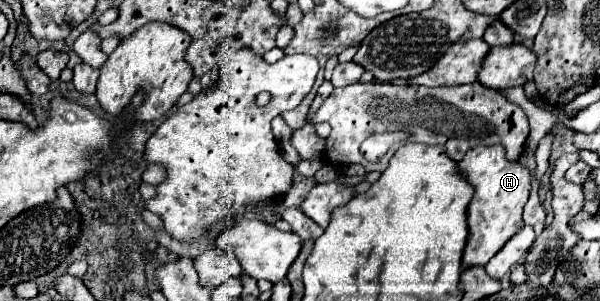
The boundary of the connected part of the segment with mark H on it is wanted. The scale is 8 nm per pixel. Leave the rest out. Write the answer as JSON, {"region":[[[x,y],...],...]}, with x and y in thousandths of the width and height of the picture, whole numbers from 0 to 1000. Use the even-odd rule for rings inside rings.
{"region":[[[837,482],[787,488],[763,555],[793,628],[780,688],[783,794],[773,827],[770,880],[810,880],[840,821],[840,807],[873,754],[870,694],[883,654],[883,561],[867,535],[843,528],[843,495]]]}

